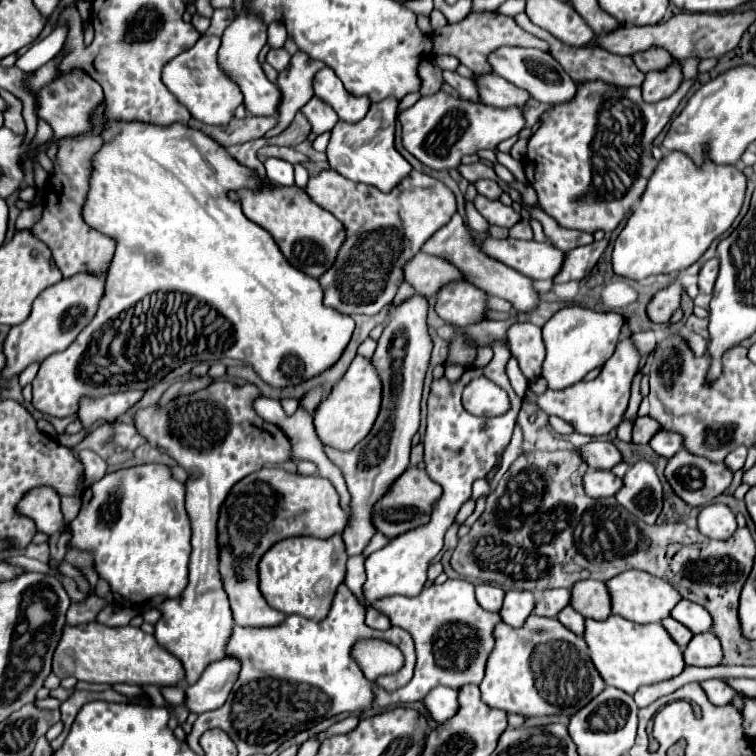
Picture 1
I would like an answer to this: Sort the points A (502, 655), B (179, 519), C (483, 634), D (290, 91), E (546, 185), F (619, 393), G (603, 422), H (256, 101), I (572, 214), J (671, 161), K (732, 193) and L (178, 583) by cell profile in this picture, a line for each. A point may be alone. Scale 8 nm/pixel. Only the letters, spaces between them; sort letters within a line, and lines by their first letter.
A
B L
C
D
E I
F G
H
J K

